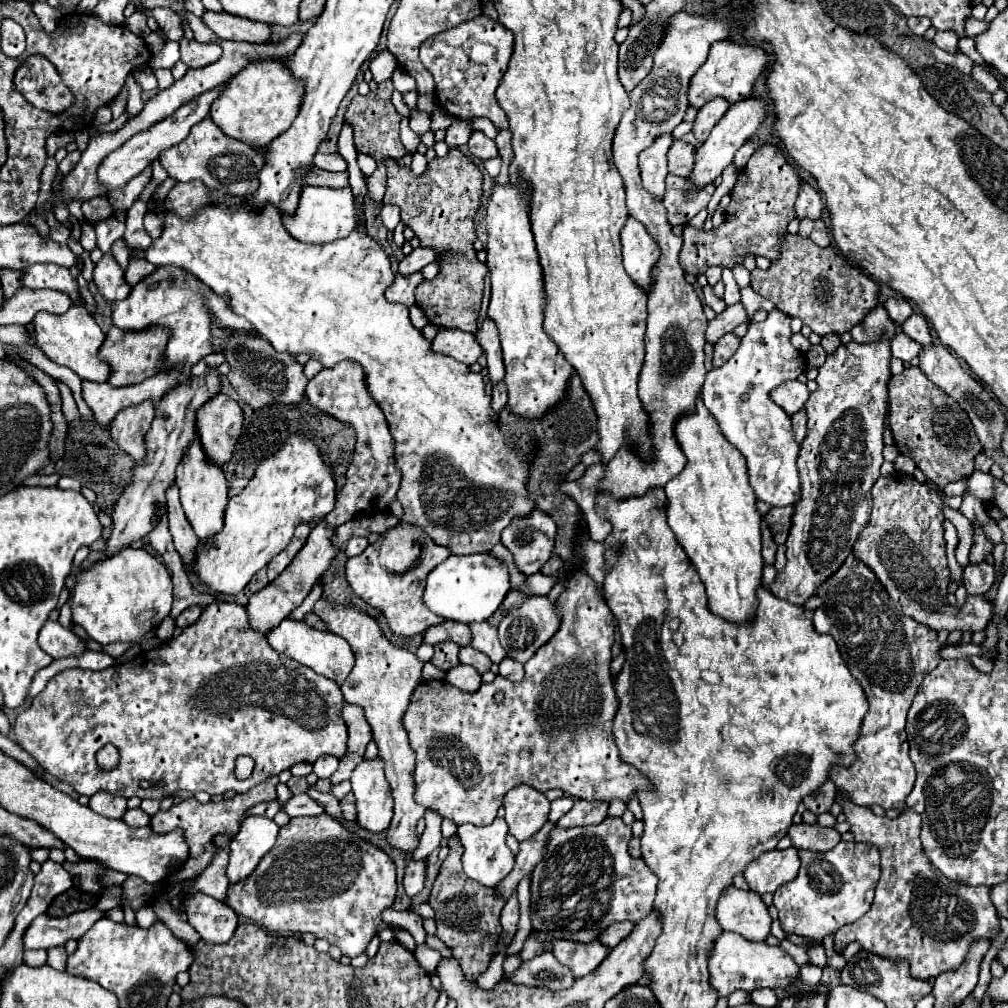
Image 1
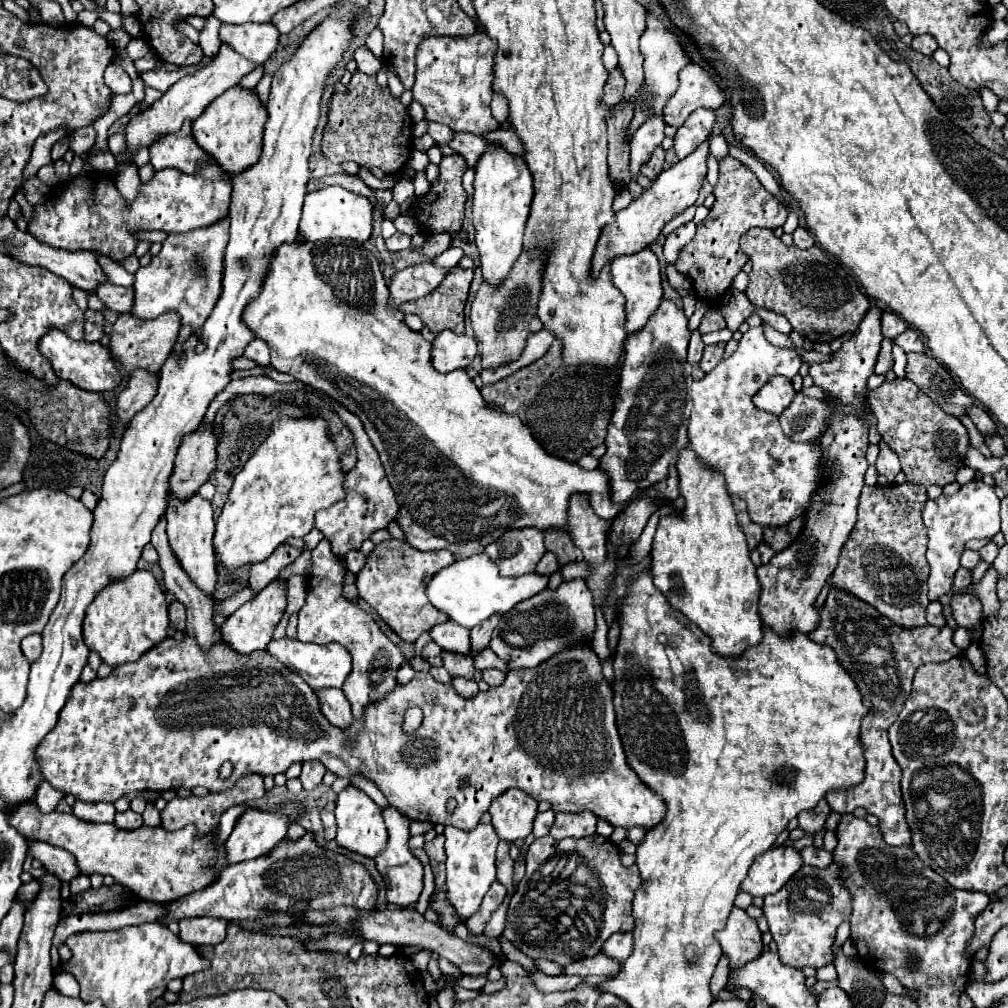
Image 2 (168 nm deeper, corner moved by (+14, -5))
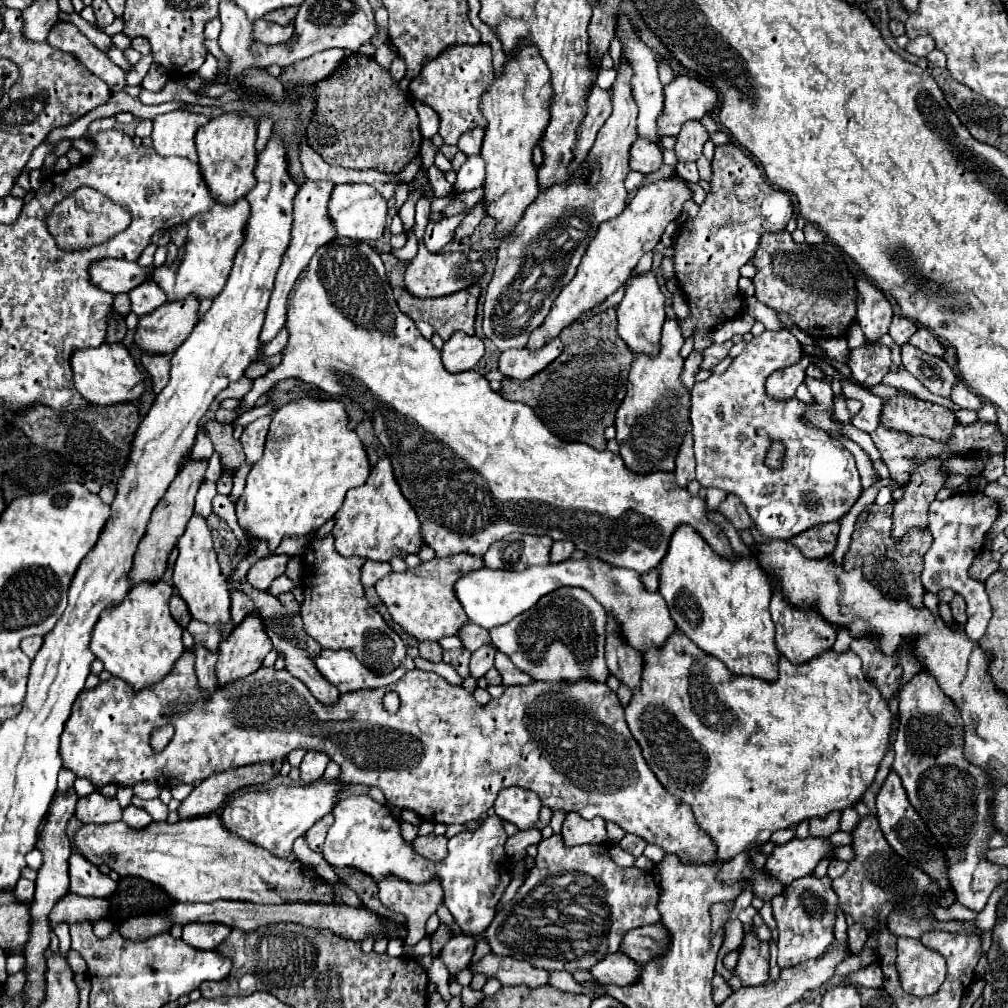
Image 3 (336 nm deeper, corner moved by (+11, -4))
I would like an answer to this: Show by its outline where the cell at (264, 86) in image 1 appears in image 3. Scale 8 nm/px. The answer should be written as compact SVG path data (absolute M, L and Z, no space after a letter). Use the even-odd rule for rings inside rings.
M222 114L212 118L196 134L198 166L212 190L212 196L218 204L234 204L238 198L248 194L254 186L254 168L256 168L256 122L250 116Z

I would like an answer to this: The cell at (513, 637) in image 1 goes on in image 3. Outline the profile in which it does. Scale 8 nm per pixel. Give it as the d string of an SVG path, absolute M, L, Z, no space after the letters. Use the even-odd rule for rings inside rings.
M560 588L560 590L554 590L552 594L544 596L544 598L538 602L536 608L524 612L522 616L518 616L516 620L512 620L512 622L508 622L508 624L502 624L502 626L492 628L492 630L490 630L490 638L492 638L494 646L496 646L500 652L504 652L522 672L530 674L534 680L544 680L544 682L578 682L580 678L588 678L588 680L592 680L592 682L606 682L608 676L610 676L610 670L606 668L606 660L604 660L604 652L606 652L606 650L604 650L604 642L606 642L606 612L604 612L604 608L602 608L586 590L582 590L582 588Z

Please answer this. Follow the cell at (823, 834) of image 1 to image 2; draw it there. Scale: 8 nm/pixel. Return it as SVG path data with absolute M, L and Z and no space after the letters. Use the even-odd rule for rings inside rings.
M809 845L809 847L803 847L799 851L803 863L807 865L815 865L815 867L827 867L831 861L833 861L833 855L829 851L825 851L823 847L817 849L815 845Z

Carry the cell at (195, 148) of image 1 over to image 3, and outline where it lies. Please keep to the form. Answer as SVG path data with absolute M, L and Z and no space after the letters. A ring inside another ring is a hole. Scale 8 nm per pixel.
M176 110L170 114L156 116L152 130L154 150L160 156L184 156L192 162L198 162L194 148L196 126L204 126L206 122L208 116L188 110Z

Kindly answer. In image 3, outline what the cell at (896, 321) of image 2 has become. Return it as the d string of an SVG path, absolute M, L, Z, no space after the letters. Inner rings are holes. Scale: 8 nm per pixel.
M894 316L894 320L892 320L892 324L890 324L890 336L892 336L892 340L898 344L898 346L902 346L902 344L906 344L908 342L908 338L914 334L918 330L918 326L916 324L912 324L908 318L902 318L902 316Z

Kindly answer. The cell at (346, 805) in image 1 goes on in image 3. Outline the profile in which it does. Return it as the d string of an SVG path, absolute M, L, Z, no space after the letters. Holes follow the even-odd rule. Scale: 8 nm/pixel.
M328 814L328 816L324 816L322 820L318 820L318 822L304 834L306 844L308 844L314 852L322 852L324 838L326 838L326 832L328 832L328 828L332 826L332 822L334 822L334 816Z

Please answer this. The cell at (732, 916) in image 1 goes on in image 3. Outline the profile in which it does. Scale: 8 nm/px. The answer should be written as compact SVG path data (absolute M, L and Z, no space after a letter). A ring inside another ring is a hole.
M752 932L742 940L740 960L736 966L736 976L744 986L762 986L770 978L770 952L768 944L760 942Z

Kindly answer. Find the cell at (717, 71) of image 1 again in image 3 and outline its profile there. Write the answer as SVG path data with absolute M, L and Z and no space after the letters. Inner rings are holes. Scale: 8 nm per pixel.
M688 76L674 78L668 86L664 86L664 110L656 120L656 124L660 126L660 136L678 136L684 122L700 120L708 110L712 110L714 104L716 104L716 92L706 84Z

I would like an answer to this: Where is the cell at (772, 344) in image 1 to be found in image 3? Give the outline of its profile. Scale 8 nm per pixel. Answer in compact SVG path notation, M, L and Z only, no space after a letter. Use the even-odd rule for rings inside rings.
M766 330L760 336L754 336L750 344L746 344L742 354L732 360L732 364L724 374L720 376L712 374L708 380L696 382L692 390L690 420L694 428L696 480L704 488L714 486L724 492L738 494L748 514L752 516L754 524L766 538L790 540L818 524L838 522L850 512L850 508L862 494L854 456L838 440L834 440L824 430L804 420L806 404L796 398L790 398L788 402L776 402L774 398L768 398L764 390L764 382L774 372L774 368L792 366L800 358L802 358L802 346L788 330L778 332ZM776 440L780 440L786 446L784 466L780 470L772 470L764 464L766 446L770 446Z

